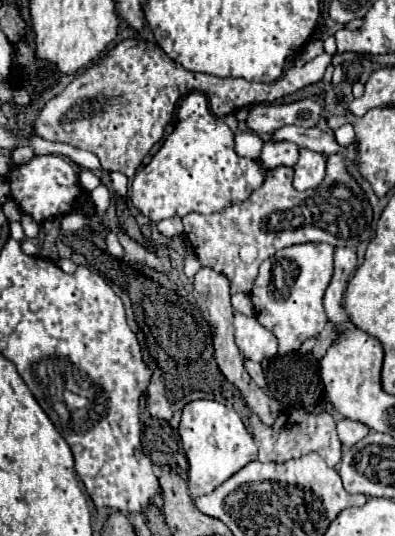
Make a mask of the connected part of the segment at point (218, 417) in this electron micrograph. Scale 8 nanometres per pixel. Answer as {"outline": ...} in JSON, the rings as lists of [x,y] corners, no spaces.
{"outline":[[[191,401],[183,407],[181,425],[179,425],[181,445],[189,461],[189,491],[191,497],[209,495],[221,483],[231,479],[241,467],[251,461],[257,461],[257,445],[249,431],[245,429],[241,417],[235,409],[229,409],[217,401]]]}

